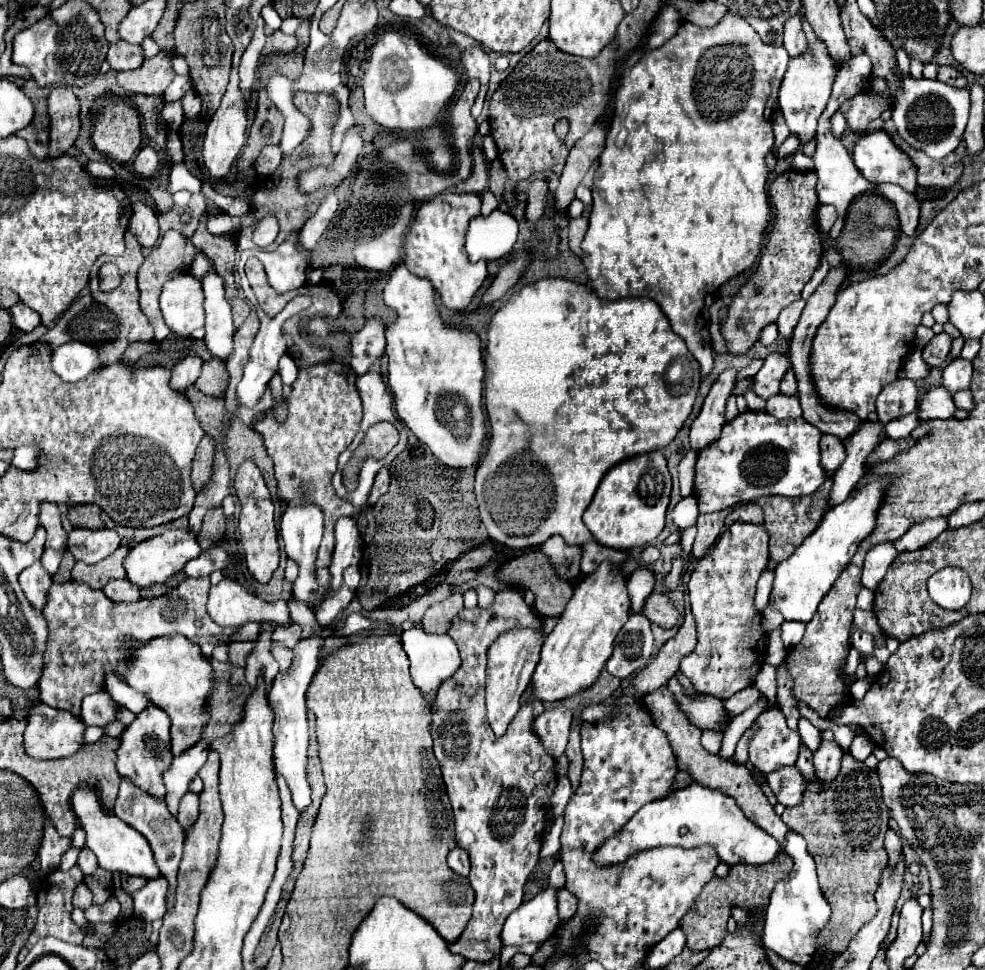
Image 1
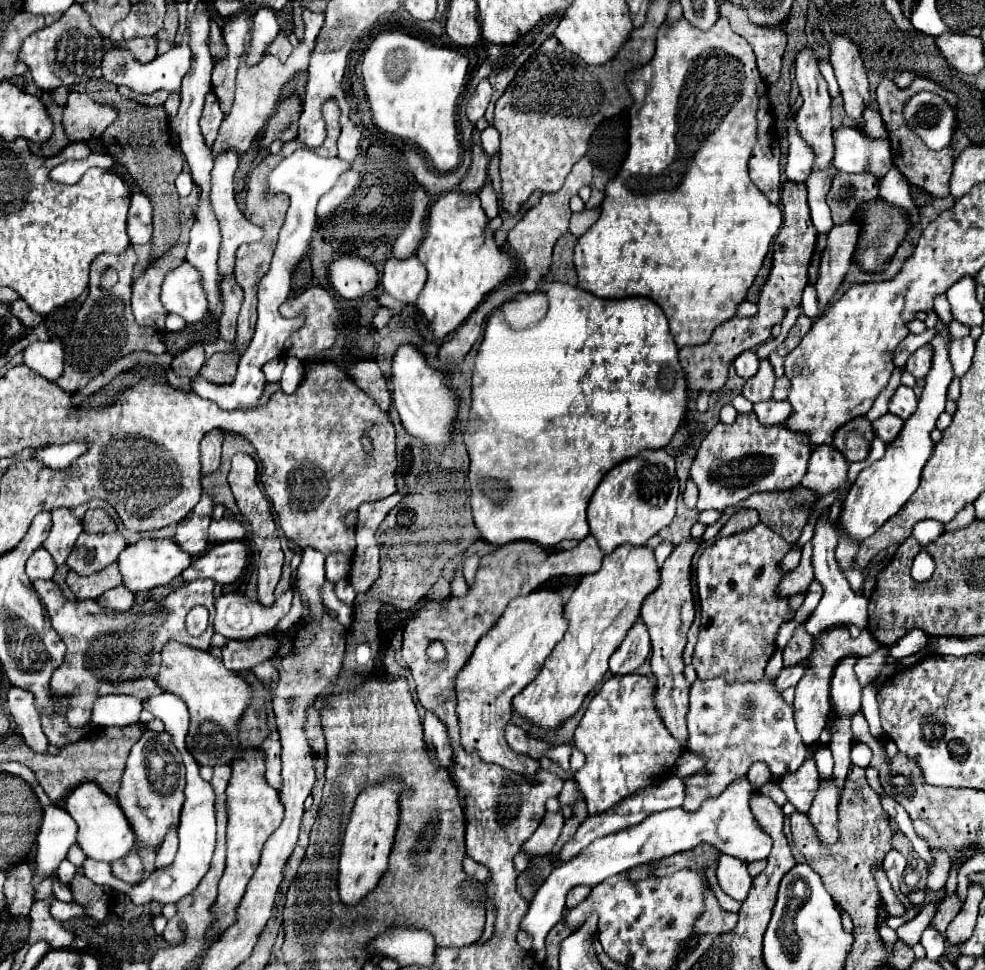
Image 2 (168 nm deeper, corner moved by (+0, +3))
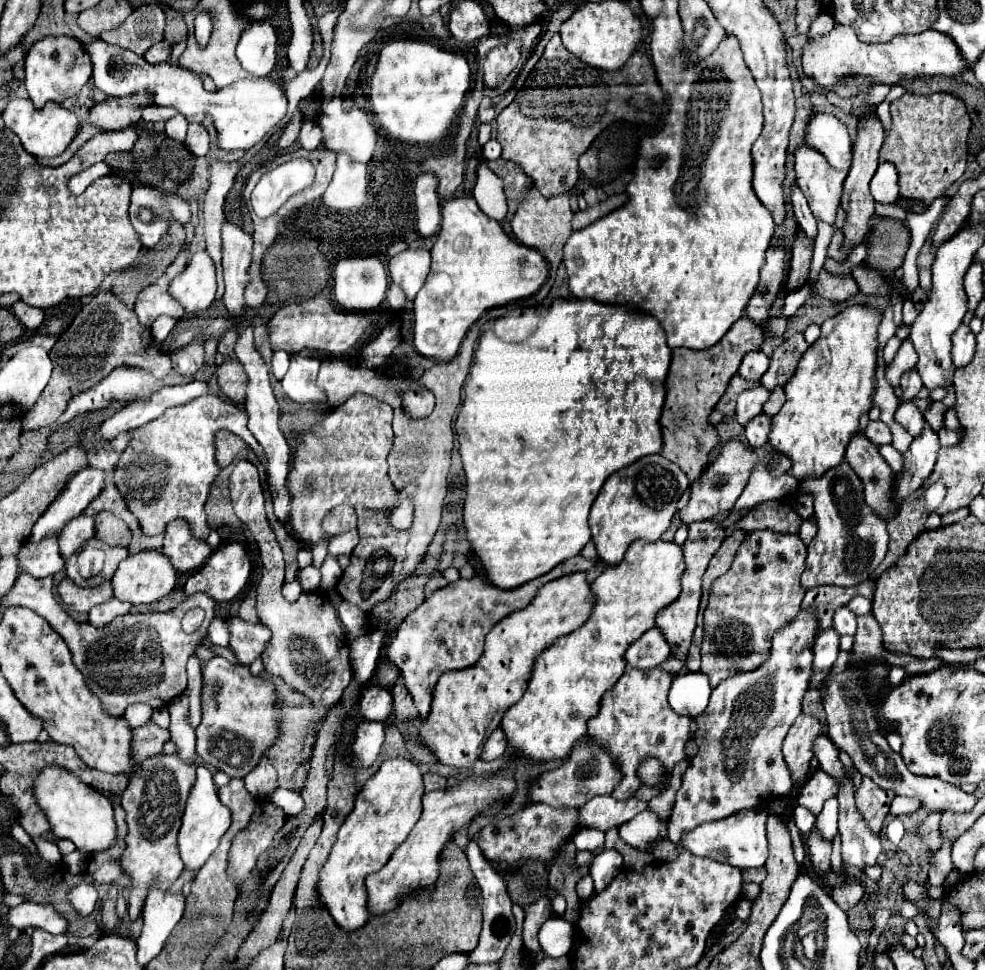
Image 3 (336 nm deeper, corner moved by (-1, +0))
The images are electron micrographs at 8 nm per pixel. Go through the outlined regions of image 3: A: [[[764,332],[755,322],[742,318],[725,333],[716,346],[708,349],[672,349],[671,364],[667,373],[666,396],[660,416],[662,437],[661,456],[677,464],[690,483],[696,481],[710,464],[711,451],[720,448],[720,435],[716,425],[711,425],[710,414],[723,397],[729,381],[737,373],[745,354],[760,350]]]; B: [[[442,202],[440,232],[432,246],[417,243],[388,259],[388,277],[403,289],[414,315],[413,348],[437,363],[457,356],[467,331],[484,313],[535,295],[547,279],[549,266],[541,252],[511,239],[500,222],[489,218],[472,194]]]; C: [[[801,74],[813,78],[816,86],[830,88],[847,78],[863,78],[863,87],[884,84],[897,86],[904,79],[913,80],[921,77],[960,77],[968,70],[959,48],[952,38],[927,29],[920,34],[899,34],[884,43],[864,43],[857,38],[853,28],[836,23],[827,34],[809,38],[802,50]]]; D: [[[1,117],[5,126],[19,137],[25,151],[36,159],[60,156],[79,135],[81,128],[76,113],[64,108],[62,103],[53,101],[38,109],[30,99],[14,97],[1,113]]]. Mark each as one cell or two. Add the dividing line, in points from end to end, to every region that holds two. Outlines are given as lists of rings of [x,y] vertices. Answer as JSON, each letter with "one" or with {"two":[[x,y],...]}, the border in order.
{"A":"one","B":{"two":[[431,246],[429,249],[431,258],[429,271],[424,284],[415,294],[412,302]]},"C":"one","D":"one"}

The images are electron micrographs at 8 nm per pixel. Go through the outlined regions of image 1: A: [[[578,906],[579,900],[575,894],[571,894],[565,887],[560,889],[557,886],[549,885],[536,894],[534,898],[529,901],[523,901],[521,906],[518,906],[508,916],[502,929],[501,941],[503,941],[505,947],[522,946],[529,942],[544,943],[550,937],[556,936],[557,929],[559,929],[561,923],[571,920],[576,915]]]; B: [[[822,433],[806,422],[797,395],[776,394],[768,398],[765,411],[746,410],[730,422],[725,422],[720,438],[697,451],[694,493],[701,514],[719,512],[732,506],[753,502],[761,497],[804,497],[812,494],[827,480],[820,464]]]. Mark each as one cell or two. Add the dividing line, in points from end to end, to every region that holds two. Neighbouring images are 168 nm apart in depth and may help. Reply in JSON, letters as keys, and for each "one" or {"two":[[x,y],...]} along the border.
{"A":{"two":[[561,889],[556,899],[556,909],[561,922]]},"B":{"two":[[765,411],[778,418],[802,417]]}}

